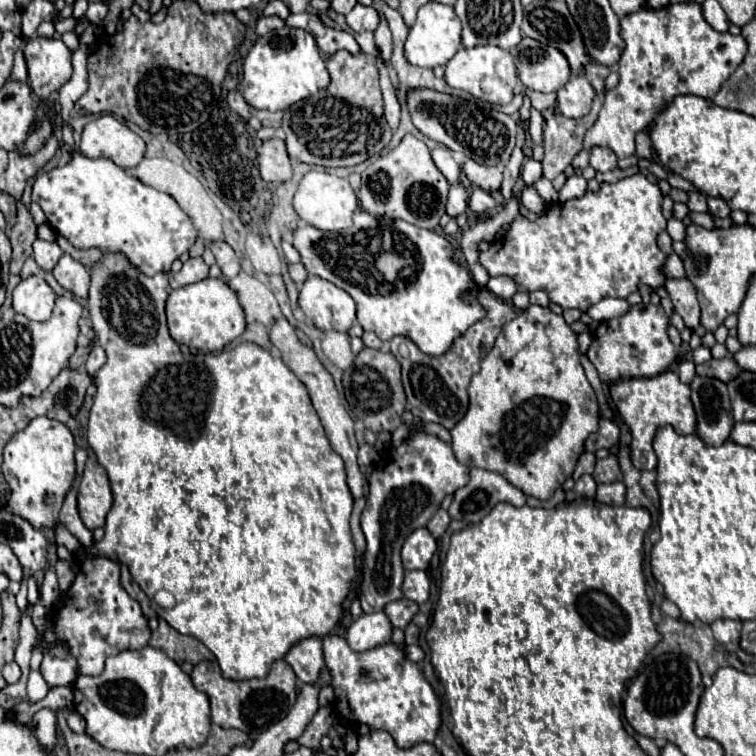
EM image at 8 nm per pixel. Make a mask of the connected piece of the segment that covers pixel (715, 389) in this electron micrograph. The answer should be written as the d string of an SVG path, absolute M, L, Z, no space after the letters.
M695 377L691 381L691 403L697 413L697 435L707 445L721 445L733 431L733 413L727 385L715 377Z

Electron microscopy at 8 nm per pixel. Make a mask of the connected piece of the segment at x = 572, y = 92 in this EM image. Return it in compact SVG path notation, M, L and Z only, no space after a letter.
M571 75L567 85L557 91L557 107L565 117L579 119L589 113L593 97L595 91L591 83L581 75Z

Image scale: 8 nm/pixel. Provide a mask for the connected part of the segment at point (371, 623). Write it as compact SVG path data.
M383 611L365 613L355 619L347 629L347 643L355 651L367 651L377 645L385 645L391 639L391 623Z

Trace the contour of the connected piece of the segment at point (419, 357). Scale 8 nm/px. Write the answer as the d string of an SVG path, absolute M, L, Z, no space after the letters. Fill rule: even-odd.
M481 287L481 293L477 293L477 299L487 309L487 315L479 323L469 327L465 335L455 339L453 347L441 357L429 357L429 355L421 353L419 347L413 341L409 341L407 337L395 337L391 341L391 345L405 343L409 349L409 357L397 355L397 359L403 367L403 387L405 387L407 401L411 405L411 413L425 423L439 423L445 429L453 429L453 425L463 419L463 415L469 407L467 385L469 385L471 377L479 371L481 361L493 349L495 339L501 333L501 327L507 321L511 321L513 317L517 317L515 307L511 303L495 297L487 287Z

